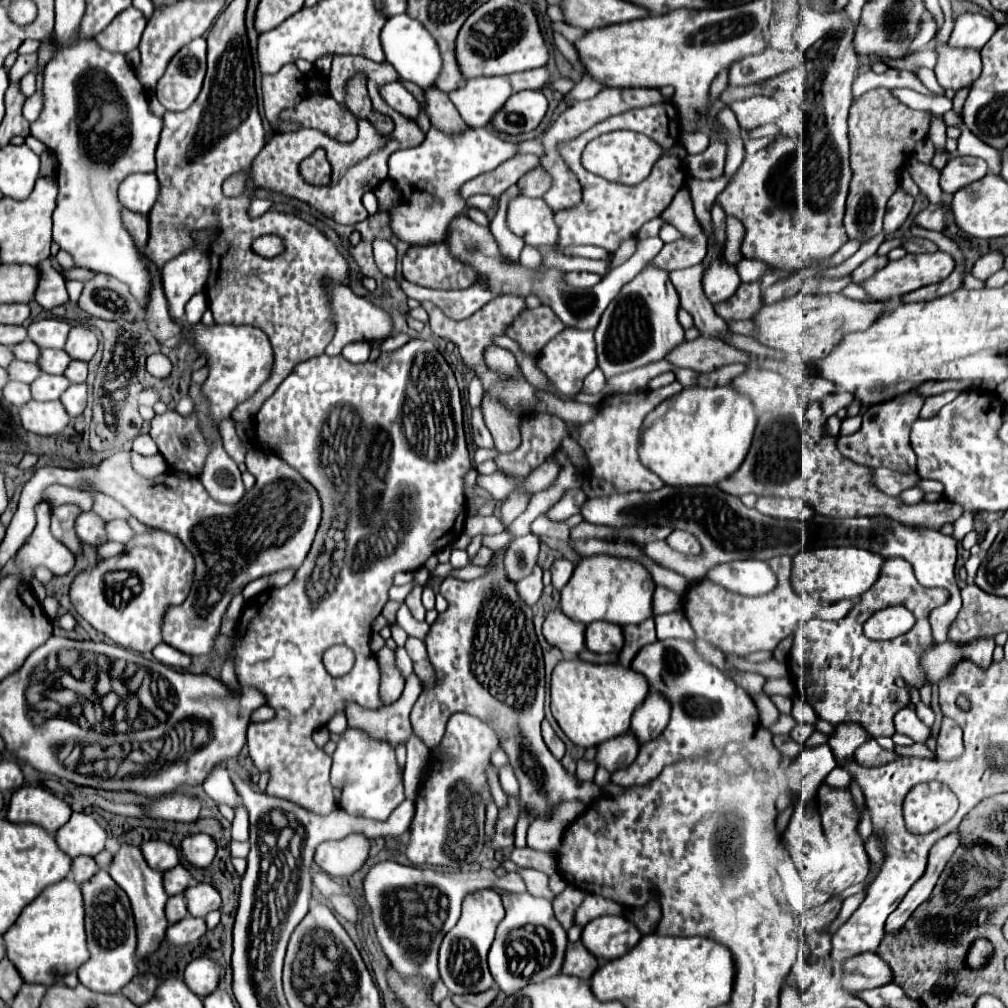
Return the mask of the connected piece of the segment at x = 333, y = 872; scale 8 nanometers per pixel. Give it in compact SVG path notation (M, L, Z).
M350 834L342 840L326 840L318 846L314 862L330 876L350 876L362 868L369 857L370 844L362 834Z

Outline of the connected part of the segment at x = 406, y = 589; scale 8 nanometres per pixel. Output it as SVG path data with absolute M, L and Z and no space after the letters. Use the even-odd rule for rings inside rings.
M413 581L413 585L412 583L409 583L402 586L392 586L389 590L390 599L396 600L398 602L403 602L403 600L406 598L406 596L410 593L415 585L416 583Z

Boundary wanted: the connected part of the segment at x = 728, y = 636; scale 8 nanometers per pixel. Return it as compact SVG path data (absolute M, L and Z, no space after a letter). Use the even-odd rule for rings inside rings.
M778 556L768 560L770 568L778 576L778 586L764 596L738 596L720 584L706 584L702 580L700 584L694 584L688 590L688 596L684 596L684 612L696 632L698 638L704 638L718 646L724 652L748 656L758 650L774 650L784 638L788 638L794 628L798 626L802 618L802 600L798 592L792 588L790 572L792 572L792 558L790 556Z

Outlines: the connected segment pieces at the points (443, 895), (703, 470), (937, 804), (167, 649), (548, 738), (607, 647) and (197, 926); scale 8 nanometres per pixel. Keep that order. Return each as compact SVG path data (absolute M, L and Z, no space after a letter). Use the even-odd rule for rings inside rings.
M380 862L376 864L366 880L364 880L364 894L372 908L372 920L376 926L378 942L388 956L390 964L402 976L426 976L432 986L438 980L438 948L446 932L460 920L462 902L466 894L472 894L482 888L502 888L506 892L526 892L524 880L516 872L508 872L504 878L498 878L490 870L476 870L476 872L454 872L454 870L440 870L440 868L418 868L418 866L402 866L398 862Z
M728 384L716 388L684 388L646 416L640 460L672 486L718 484L744 462L754 438L756 420L752 400Z
M928 782L906 794L902 810L906 828L912 834L928 834L956 814L958 798L946 784Z
M164 642L158 644L158 646L152 650L152 654L154 654L154 658L156 658L158 662L168 664L168 666L172 666L172 668L188 668L188 666L192 664L192 658L190 658L188 654L176 650L176 648L172 648L170 644L164 644Z
M544 720L544 724L542 724L542 738L544 738L546 746L550 748L550 752L552 752L558 760L562 760L562 756L564 756L564 752L566 752L566 746L564 746L564 742L554 734L554 730L552 730L552 726L548 724L548 720Z
M588 624L586 648L596 654L620 652L624 648L624 632L618 624Z
M186 916L184 920L172 924L166 930L166 940L174 946L184 946L184 944L190 944L190 942L196 942L200 936L204 936L204 932L206 932L204 918Z

